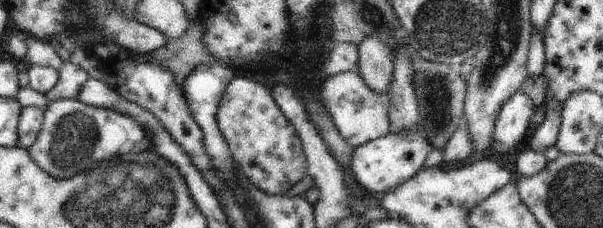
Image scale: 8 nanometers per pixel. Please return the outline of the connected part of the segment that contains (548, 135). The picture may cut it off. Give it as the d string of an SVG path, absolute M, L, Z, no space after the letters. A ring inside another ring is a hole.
M552 97L545 99L546 117L544 121L532 131L530 149L543 154L549 146L553 146L558 139L561 126L563 105L557 103Z

